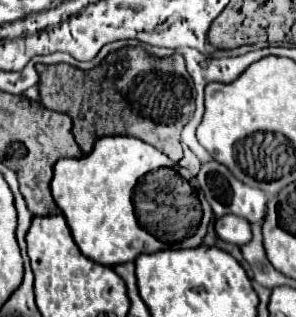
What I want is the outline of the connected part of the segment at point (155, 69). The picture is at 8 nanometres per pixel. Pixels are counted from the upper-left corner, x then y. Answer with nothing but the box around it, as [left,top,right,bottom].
[37,48,195,162]

